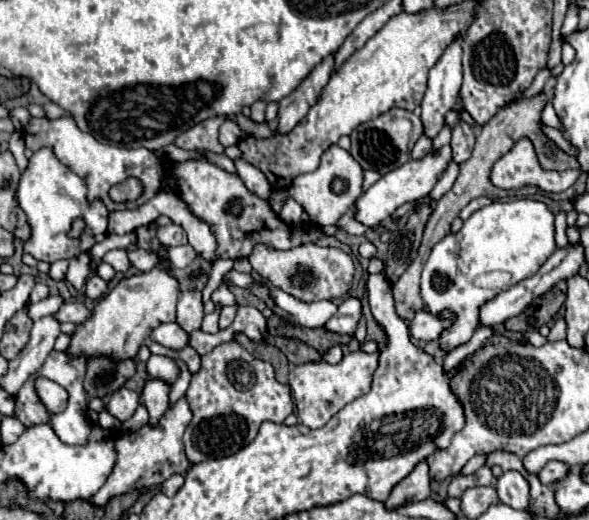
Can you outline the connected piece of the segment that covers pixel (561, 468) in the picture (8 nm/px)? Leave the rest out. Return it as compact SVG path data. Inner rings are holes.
M553 460L553 462L547 462L547 464L541 468L541 472L539 472L537 476L539 476L541 484L553 484L553 482L561 480L561 478L567 474L567 470L569 470L567 464Z

